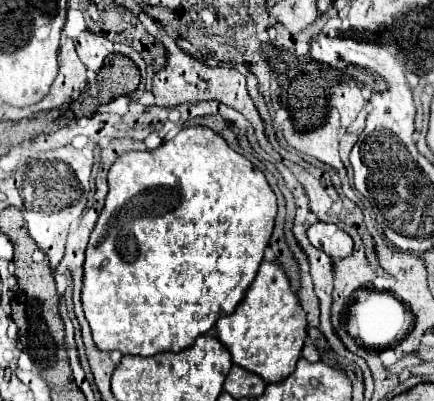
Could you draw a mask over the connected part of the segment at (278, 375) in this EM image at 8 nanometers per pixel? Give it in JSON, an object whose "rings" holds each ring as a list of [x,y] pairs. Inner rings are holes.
{"rings":[[[264,260],[242,302],[232,314],[216,322],[214,332],[216,338],[232,354],[234,364],[240,364],[250,372],[262,376],[268,384],[280,382],[290,372],[294,372],[294,366],[300,360],[302,346],[306,342],[306,312],[290,288],[290,280],[284,268],[278,262]]]}

